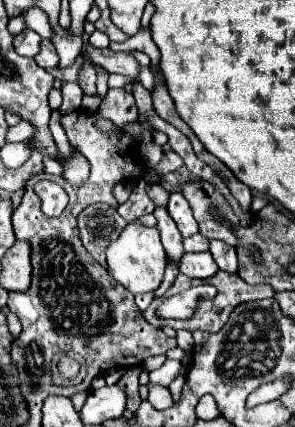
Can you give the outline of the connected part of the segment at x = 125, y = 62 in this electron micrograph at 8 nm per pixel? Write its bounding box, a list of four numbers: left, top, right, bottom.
[84,41,140,79]

